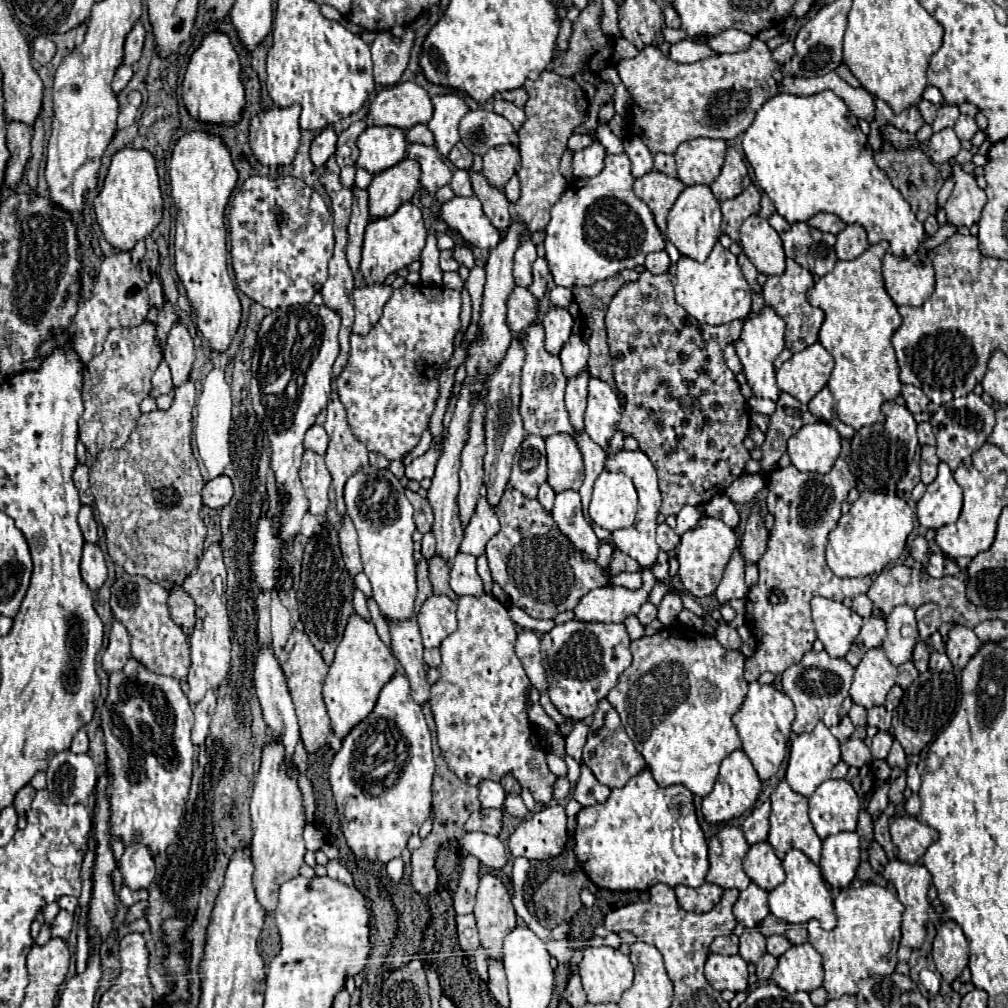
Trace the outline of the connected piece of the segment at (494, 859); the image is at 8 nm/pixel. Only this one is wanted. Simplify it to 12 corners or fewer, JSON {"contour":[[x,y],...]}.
{"contour":[[470,832],[460,846],[484,866],[502,870],[508,850],[498,836]]}

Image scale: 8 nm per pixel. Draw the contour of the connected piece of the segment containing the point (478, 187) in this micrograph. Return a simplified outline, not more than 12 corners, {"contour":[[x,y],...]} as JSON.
{"contour":[[470,172],[472,188],[492,226],[506,234],[510,202],[480,172]]}

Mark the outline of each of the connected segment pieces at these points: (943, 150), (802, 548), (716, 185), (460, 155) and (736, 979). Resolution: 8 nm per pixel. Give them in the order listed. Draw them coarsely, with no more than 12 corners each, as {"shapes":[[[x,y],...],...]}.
{"shapes":[[[954,130],[932,134],[928,156],[942,164],[962,146]],[[792,464],[770,474],[776,520],[746,596],[744,678],[812,650],[812,596],[868,592],[824,558],[856,480]],[[726,148],[720,176],[710,184],[722,202],[750,186],[740,152]],[[462,142],[452,148],[448,160],[456,168],[470,170],[472,152]],[[710,954],[706,980],[718,992],[746,992],[748,964]]]}

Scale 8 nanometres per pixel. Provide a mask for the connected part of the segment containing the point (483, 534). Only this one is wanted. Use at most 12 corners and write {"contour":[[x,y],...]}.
{"contour":[[480,498],[464,530],[459,550],[485,552],[498,530],[494,508]]}

